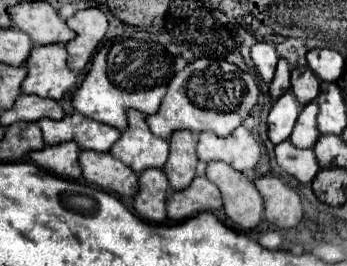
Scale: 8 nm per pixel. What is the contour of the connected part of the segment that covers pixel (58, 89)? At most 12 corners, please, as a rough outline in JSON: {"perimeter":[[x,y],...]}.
{"perimeter":[[62,43],[34,47],[22,93],[61,100],[76,85]]}

